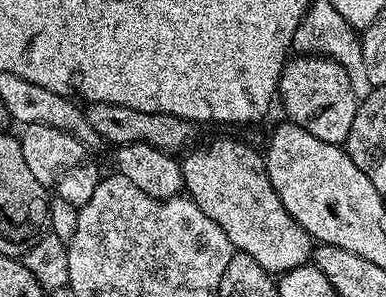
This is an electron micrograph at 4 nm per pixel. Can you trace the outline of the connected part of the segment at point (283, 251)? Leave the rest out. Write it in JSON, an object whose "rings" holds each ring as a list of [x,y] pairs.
{"rings":[[[215,139],[207,148],[199,147],[192,155],[182,156],[183,186],[186,194],[218,227],[229,237],[232,248],[240,255],[253,257],[261,269],[272,273],[291,271],[294,267],[302,267],[312,258],[313,240],[305,228],[297,225],[293,217],[281,205],[281,199],[273,189],[266,170],[251,164],[251,159],[243,155],[243,147],[235,139]]]}

